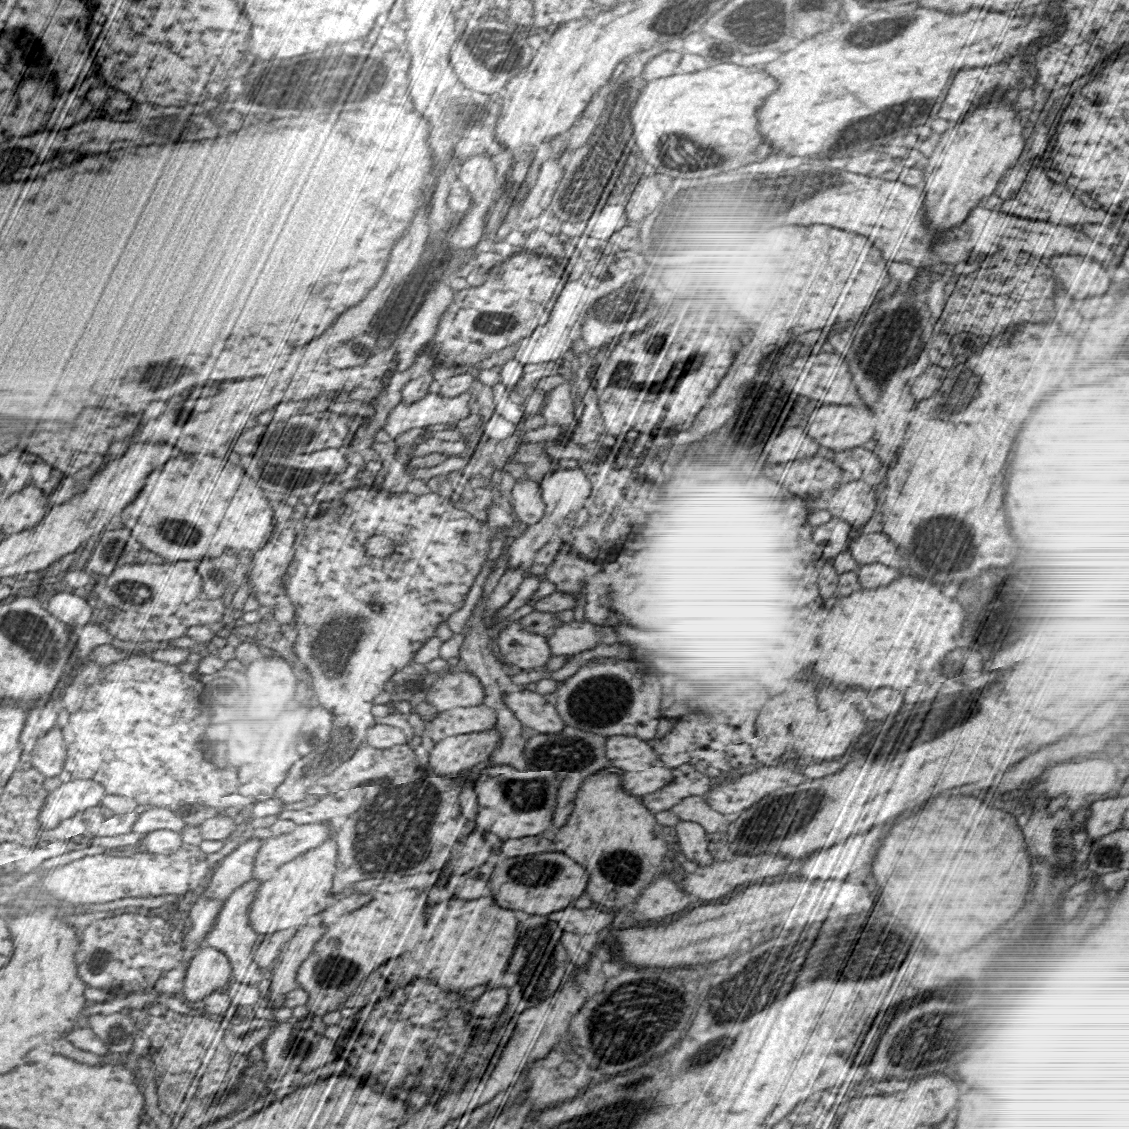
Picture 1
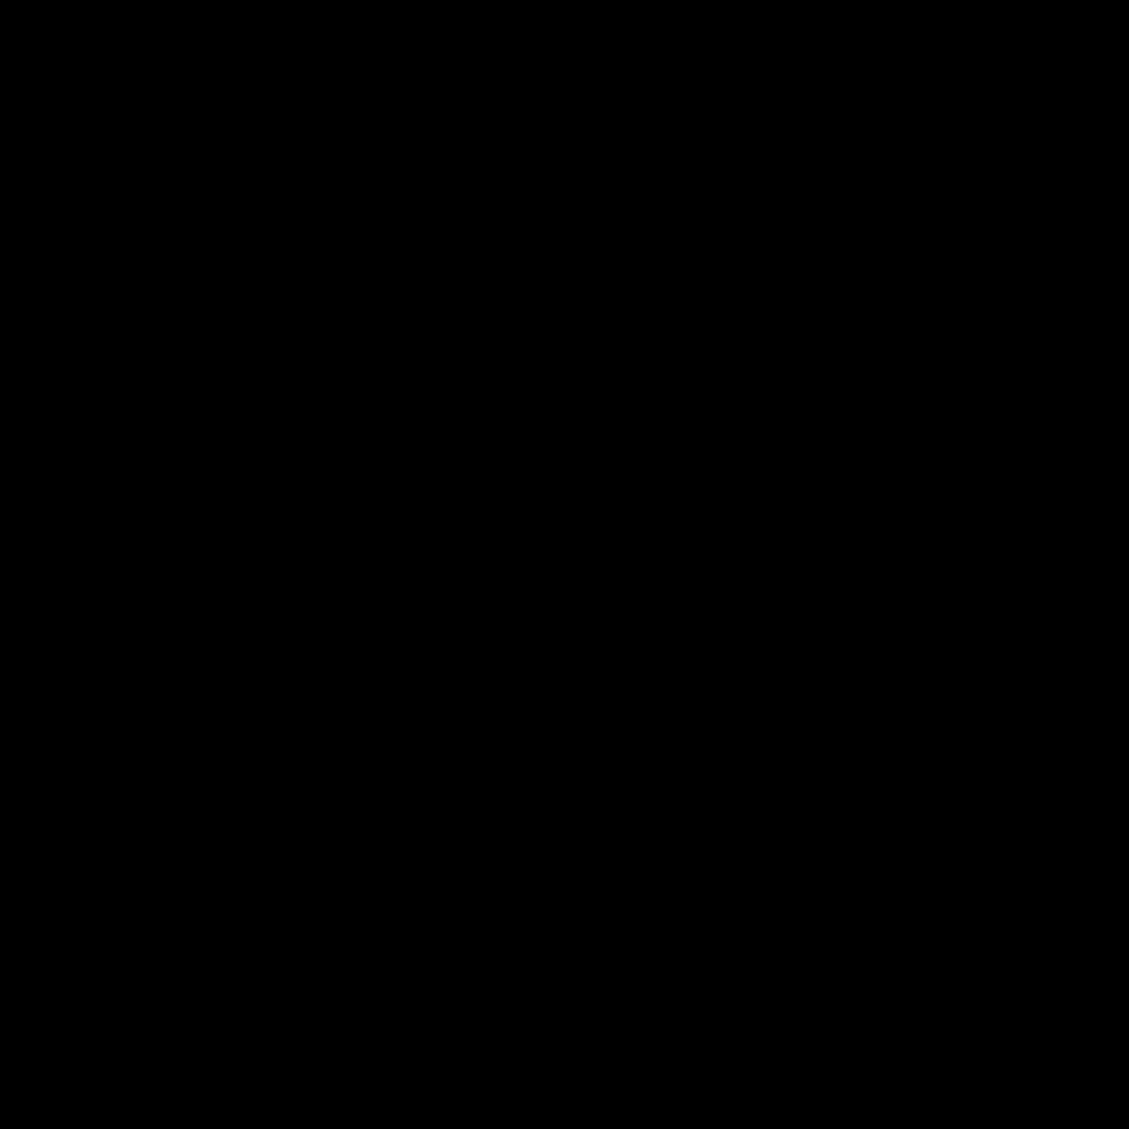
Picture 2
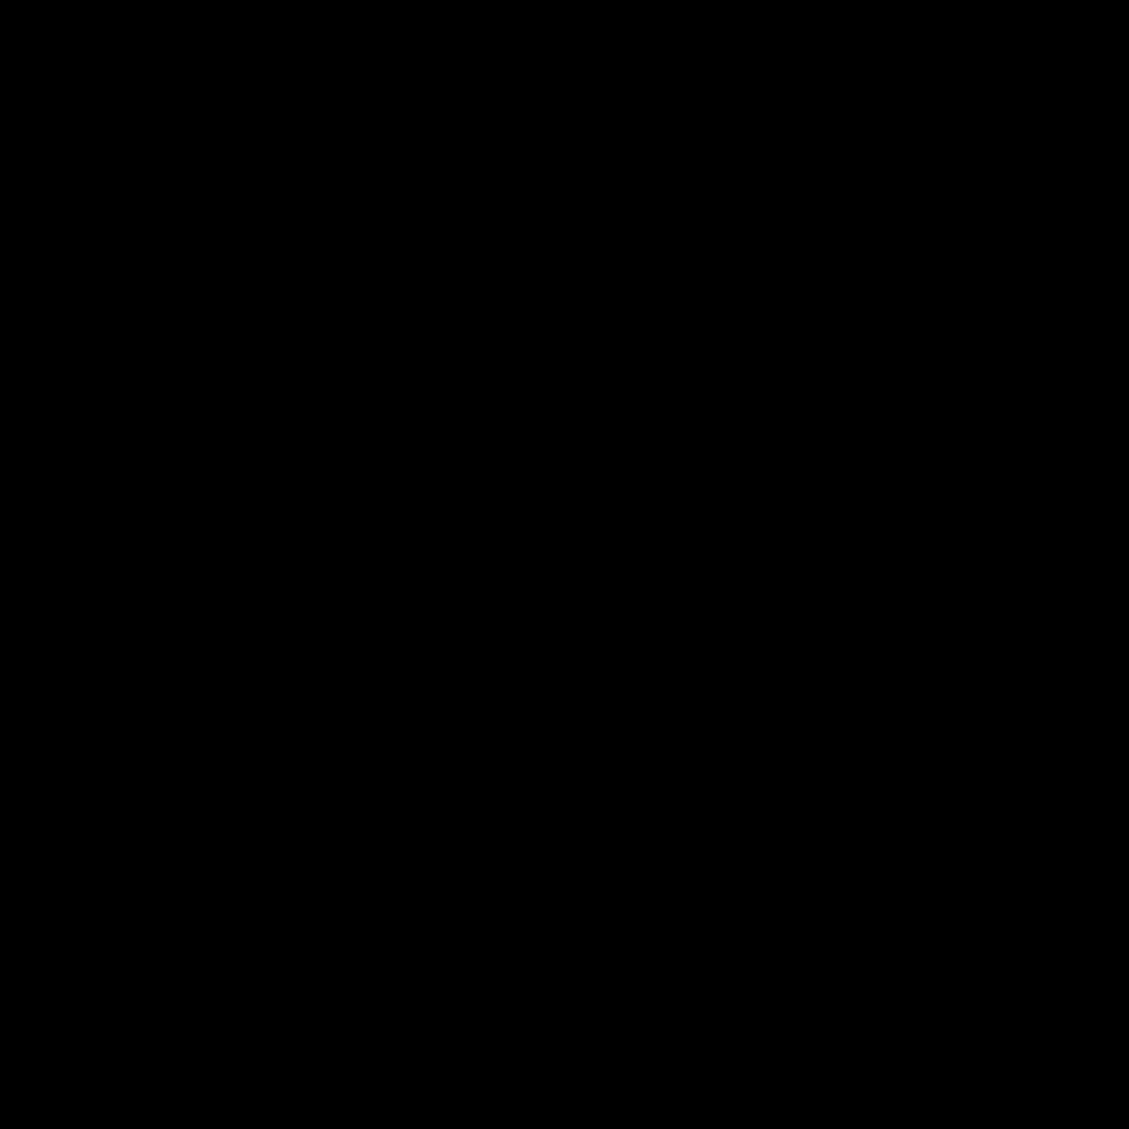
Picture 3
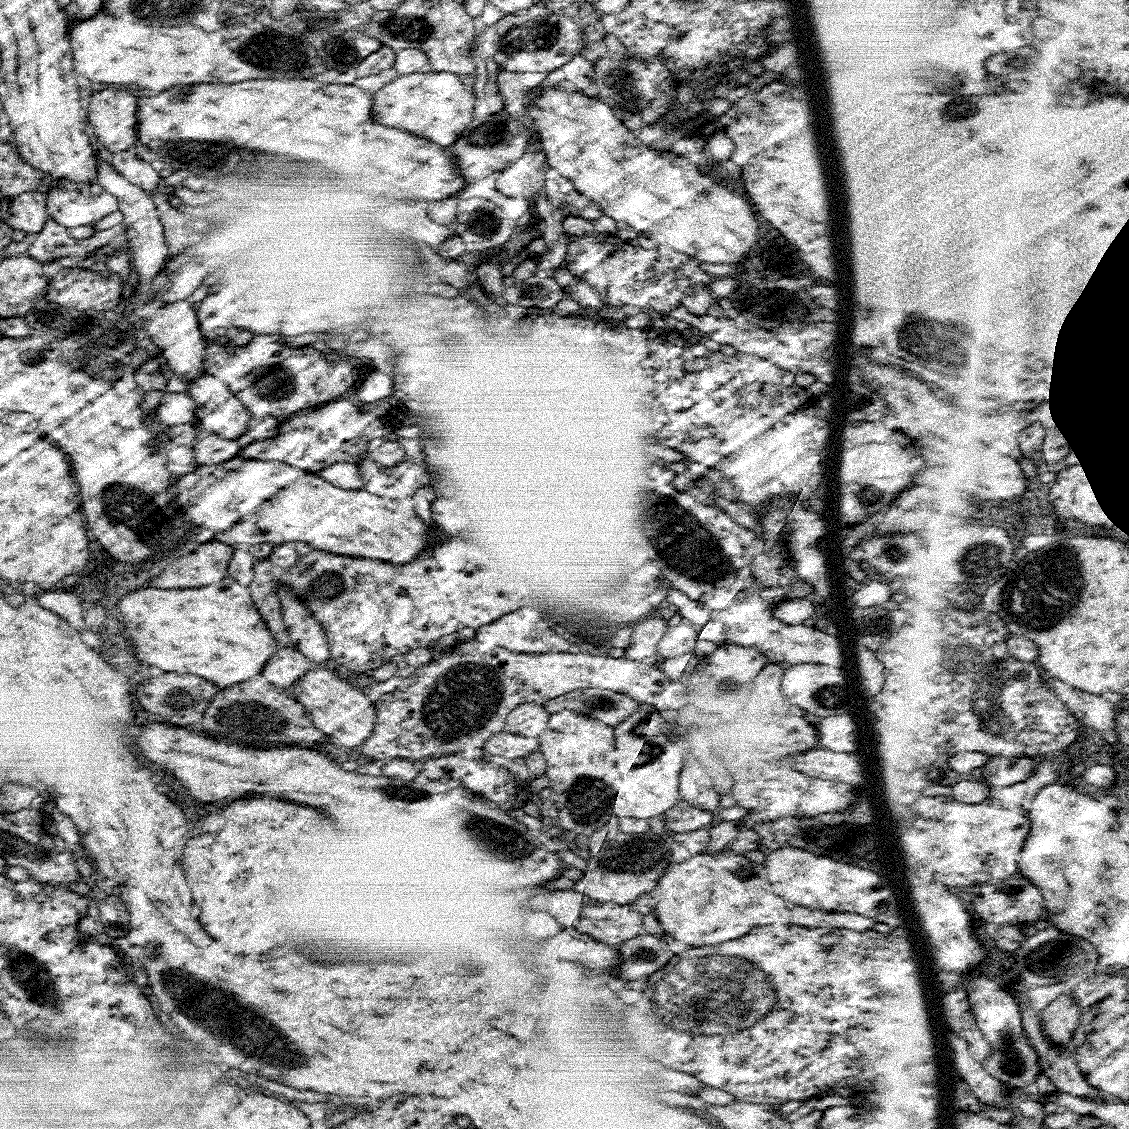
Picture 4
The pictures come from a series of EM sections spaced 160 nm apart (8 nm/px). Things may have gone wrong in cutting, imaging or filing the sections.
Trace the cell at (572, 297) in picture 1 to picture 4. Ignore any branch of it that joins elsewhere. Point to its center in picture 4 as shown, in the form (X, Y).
(409, 218)

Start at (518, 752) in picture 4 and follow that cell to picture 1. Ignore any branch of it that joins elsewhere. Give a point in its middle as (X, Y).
(645, 777)

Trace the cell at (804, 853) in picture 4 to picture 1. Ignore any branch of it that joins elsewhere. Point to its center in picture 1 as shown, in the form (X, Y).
(390, 926)

